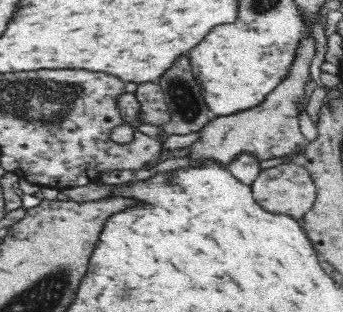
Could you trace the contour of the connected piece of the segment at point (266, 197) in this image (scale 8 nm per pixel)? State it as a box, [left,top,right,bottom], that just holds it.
[251,162,317,217]

